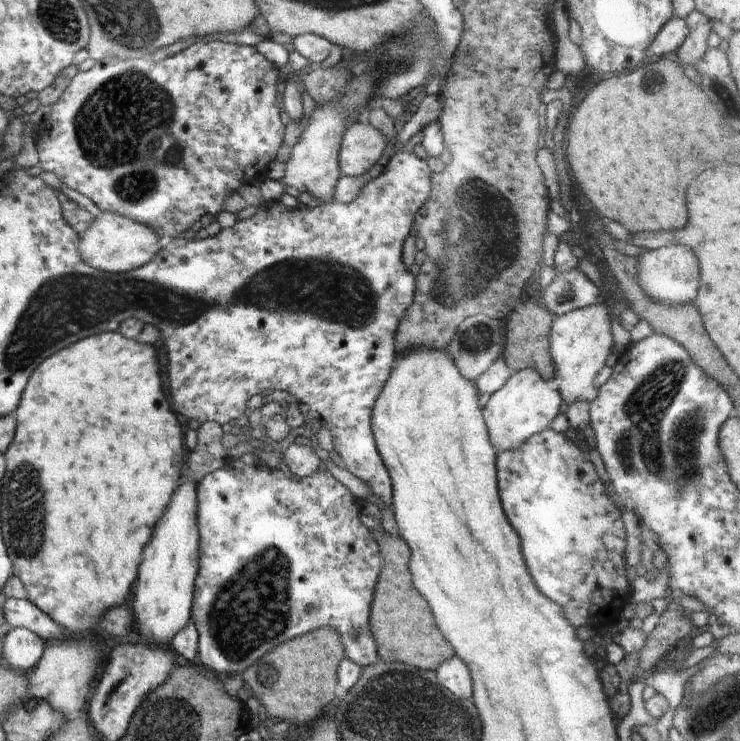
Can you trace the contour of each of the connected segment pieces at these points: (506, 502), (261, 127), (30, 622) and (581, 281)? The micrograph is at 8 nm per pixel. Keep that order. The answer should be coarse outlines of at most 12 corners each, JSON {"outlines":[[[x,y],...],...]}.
{"outlines":[[[564,433],[497,453],[533,583],[616,626],[621,506]],[[197,40],[78,71],[40,166],[161,242],[268,179],[279,69]],[[8,597],[4,616],[45,644],[63,627],[28,599]],[[579,269],[543,289],[554,315],[594,305],[599,288]]]}

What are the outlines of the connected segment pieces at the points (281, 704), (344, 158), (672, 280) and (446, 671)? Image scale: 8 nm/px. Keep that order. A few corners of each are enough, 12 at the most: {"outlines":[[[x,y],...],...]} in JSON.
{"outlines":[[[334,629],[276,646],[242,674],[270,717],[295,725],[334,702]],[[367,118],[345,128],[341,176],[368,173],[388,141]],[[686,246],[646,250],[639,285],[648,297],[694,304],[698,260]],[[452,656],[436,668],[438,682],[458,698],[472,696],[466,664]]]}

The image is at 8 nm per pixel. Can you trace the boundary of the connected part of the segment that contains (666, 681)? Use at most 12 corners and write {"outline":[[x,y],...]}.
{"outline":[[704,661],[678,674],[653,672],[645,684],[666,697],[670,708],[683,700],[686,681]]}

